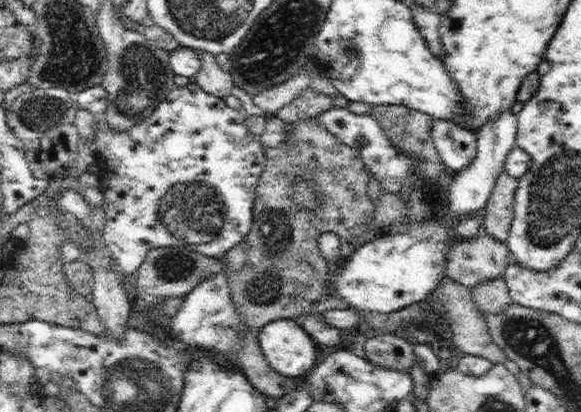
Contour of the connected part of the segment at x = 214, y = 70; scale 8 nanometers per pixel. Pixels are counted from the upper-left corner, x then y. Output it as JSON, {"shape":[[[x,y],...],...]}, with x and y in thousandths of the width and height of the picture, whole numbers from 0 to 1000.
{"shape":[[[337,121],[343,129],[346,165],[334,184],[339,201],[356,228],[387,240],[398,228],[403,199],[399,180],[391,165],[373,155],[370,133],[356,124]]]}

